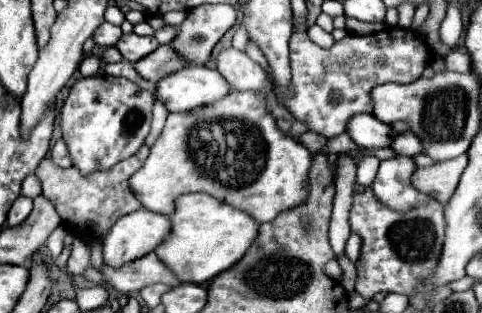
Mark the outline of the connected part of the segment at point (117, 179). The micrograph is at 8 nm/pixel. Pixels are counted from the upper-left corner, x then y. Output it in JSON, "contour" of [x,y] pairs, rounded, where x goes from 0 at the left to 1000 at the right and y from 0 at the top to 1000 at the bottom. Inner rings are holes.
{"contour":[[[299,460],[278,498],[245,518],[237,537],[220,550],[195,550],[187,562],[170,562],[158,537],[120,537],[104,505],[91,505],[75,537],[75,562],[87,588],[87,626],[112,652],[141,735],[207,735],[212,754],[220,754],[220,741],[245,696],[295,665],[295,652],[266,601],[266,569],[299,524],[299,511],[307,505],[307,479],[311,466]]]}

